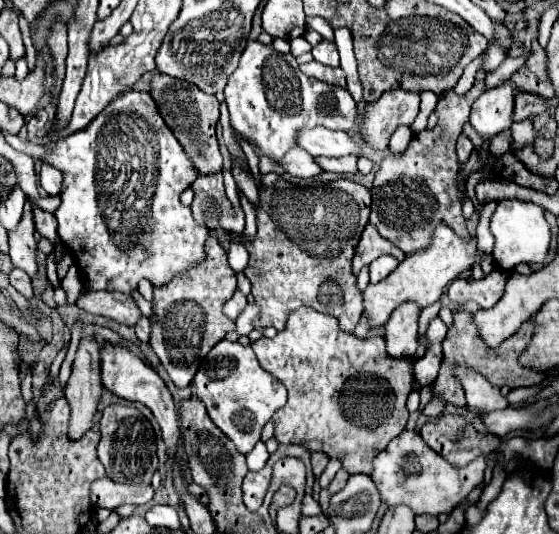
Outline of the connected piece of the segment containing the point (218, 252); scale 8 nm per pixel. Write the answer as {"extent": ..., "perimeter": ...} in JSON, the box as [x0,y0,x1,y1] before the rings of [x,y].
{"extent":[149,237,237,389],"perimeter":[[[209,237],[205,249],[207,261],[203,267],[191,269],[187,275],[179,275],[163,287],[155,287],[151,319],[153,331],[149,345],[177,389],[185,389],[191,383],[207,353],[235,329],[235,321],[229,321],[223,313],[223,303],[237,291],[237,275],[229,267],[227,251],[213,237]]]}

